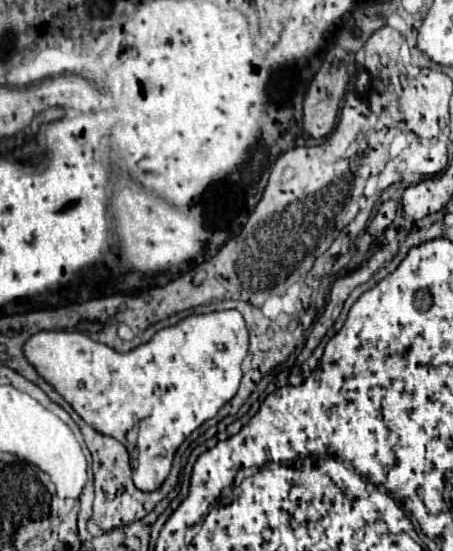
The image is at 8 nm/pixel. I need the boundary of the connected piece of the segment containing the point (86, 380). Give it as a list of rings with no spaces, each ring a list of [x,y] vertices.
[[[220,310],[210,314],[192,314],[174,326],[162,328],[154,338],[138,348],[120,354],[80,332],[38,332],[24,344],[24,356],[50,382],[56,392],[98,432],[126,442],[126,434],[136,426],[136,466],[134,484],[142,492],[154,492],[166,480],[178,446],[206,420],[232,400],[242,380],[242,360],[248,354],[248,330],[238,310]]]

